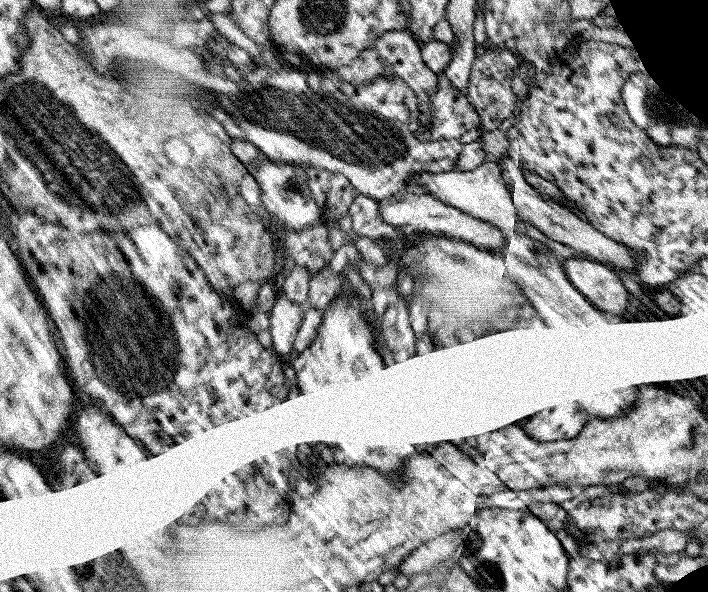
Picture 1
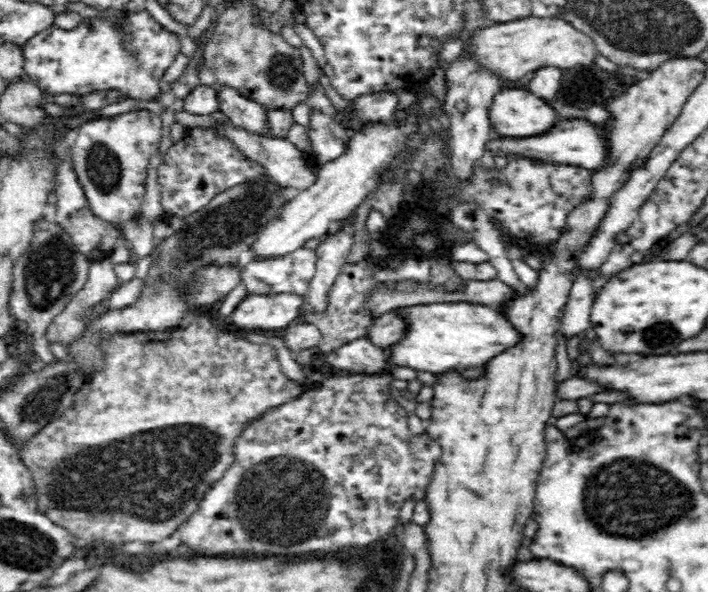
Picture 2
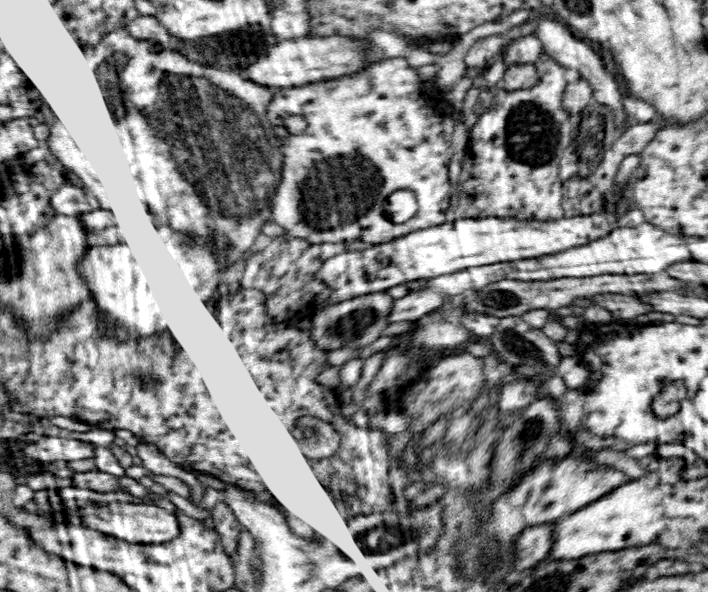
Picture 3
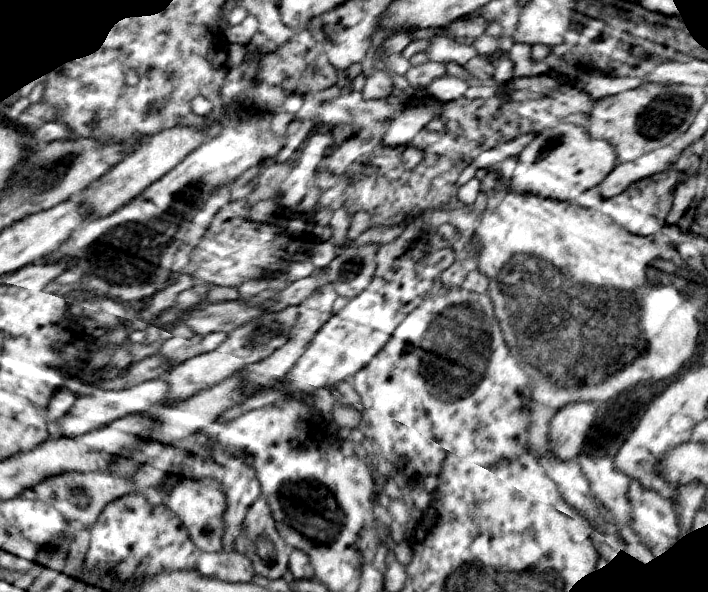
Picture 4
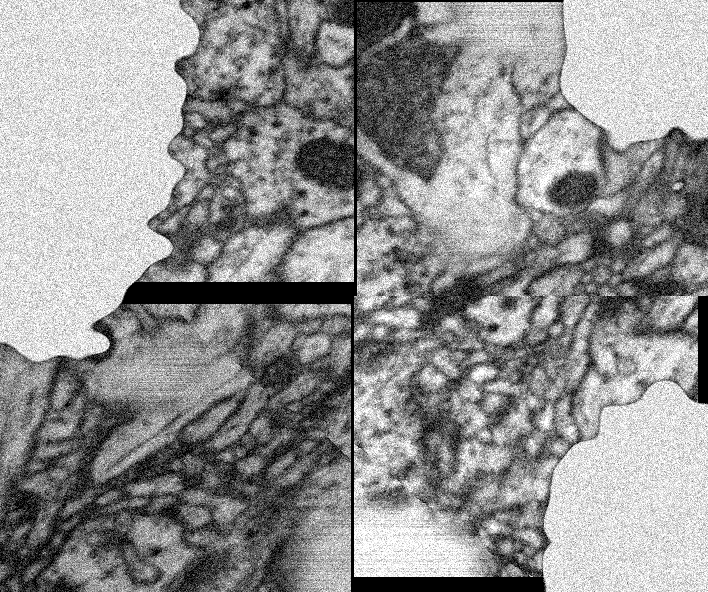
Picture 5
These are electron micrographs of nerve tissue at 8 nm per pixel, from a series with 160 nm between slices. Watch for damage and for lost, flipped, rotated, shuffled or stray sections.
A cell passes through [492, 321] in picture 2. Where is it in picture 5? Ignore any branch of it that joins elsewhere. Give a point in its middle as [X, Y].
[386, 265]

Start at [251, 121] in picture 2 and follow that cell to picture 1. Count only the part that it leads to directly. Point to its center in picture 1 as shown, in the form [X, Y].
[460, 16]

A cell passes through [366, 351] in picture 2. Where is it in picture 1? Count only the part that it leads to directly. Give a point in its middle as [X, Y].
[286, 324]

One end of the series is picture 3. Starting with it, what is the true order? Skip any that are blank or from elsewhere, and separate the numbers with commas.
3, 4, 5, 1, 2

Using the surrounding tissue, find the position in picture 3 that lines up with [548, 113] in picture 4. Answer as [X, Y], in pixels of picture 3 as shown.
[86, 378]

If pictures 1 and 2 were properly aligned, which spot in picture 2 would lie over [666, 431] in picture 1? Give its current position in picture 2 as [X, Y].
[614, 118]

